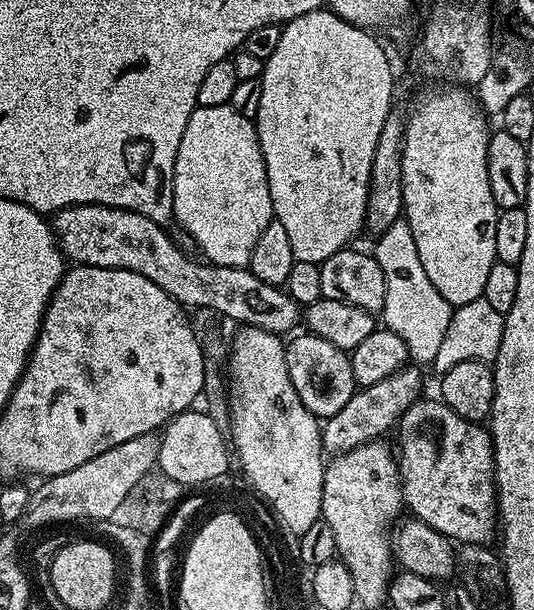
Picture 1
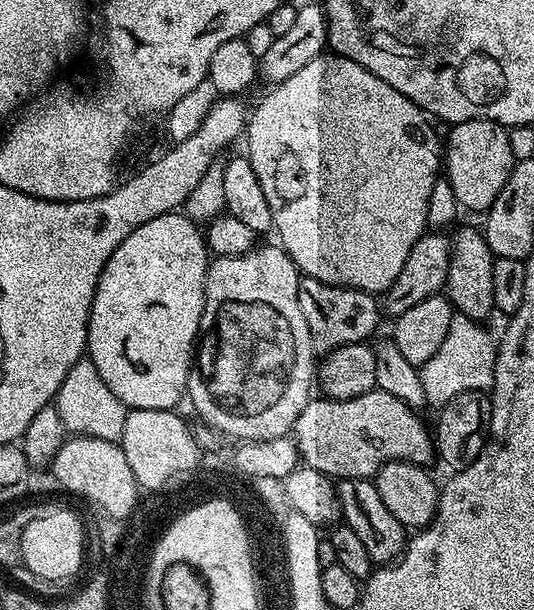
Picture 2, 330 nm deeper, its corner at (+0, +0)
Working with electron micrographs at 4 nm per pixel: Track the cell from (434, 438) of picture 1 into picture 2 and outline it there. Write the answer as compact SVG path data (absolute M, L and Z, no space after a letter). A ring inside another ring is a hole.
M373 390L353 400L309 399L298 414L294 439L307 467L329 478L359 480L375 477L376 471L391 460L409 460L427 465L434 456L434 440L430 428L420 421L421 413L406 402Z

